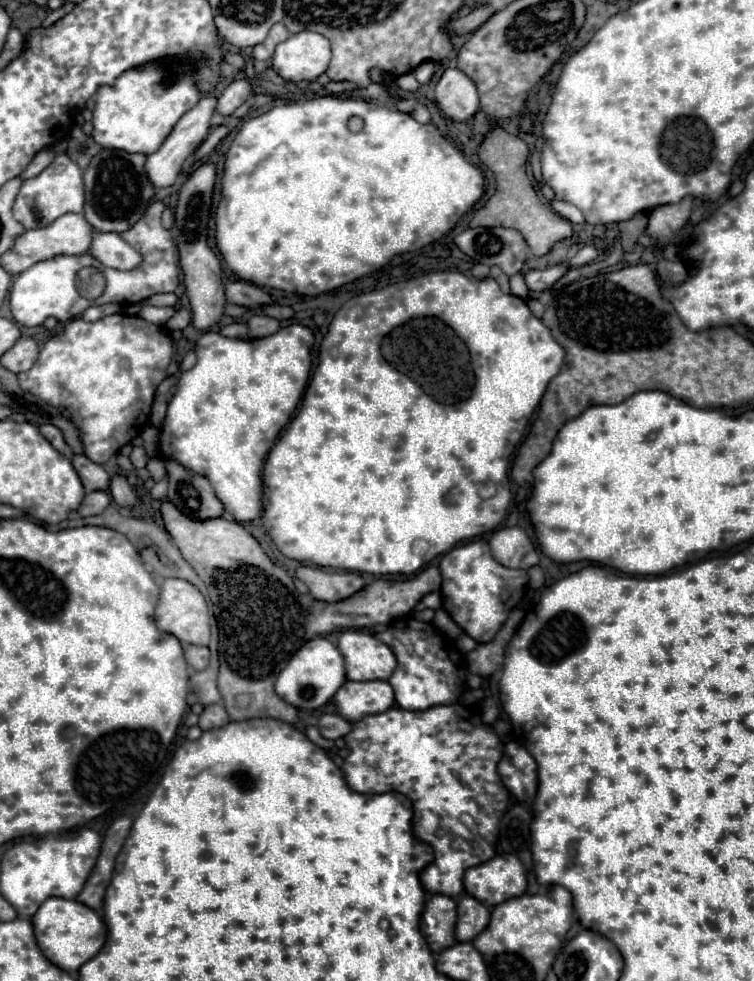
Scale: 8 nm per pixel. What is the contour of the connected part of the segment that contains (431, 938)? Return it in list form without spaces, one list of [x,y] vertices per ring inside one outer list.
[[[432,895],[422,919],[426,923],[424,927],[426,941],[434,953],[440,953],[442,949],[456,943],[454,927],[458,915],[456,915],[456,903],[450,897]]]

